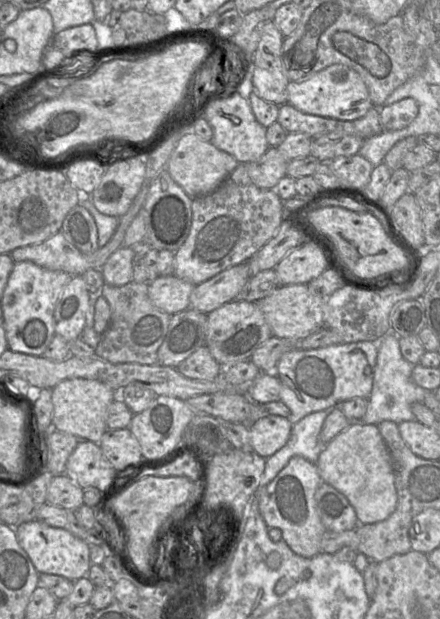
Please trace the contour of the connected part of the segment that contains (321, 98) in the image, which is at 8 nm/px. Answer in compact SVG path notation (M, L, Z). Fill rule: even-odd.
M343 64L328 66L303 81L289 82L287 99L288 104L303 113L342 121L359 119L374 107L360 75Z

